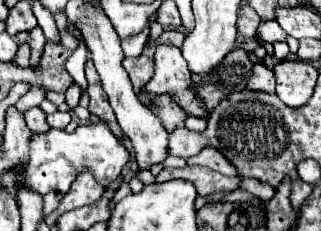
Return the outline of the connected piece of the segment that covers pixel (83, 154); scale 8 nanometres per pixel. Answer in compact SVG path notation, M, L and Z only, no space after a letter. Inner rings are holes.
M104 120L96 124L78 126L72 134L68 134L66 130L52 128L48 132L30 136L30 158L20 168L22 176L26 178L22 184L26 184L26 190L38 192L42 196L48 192L66 194L72 182L78 178L78 172L92 172L96 182L108 188L120 176L120 170L128 162L128 158L130 152L124 144L116 140L116 136Z

